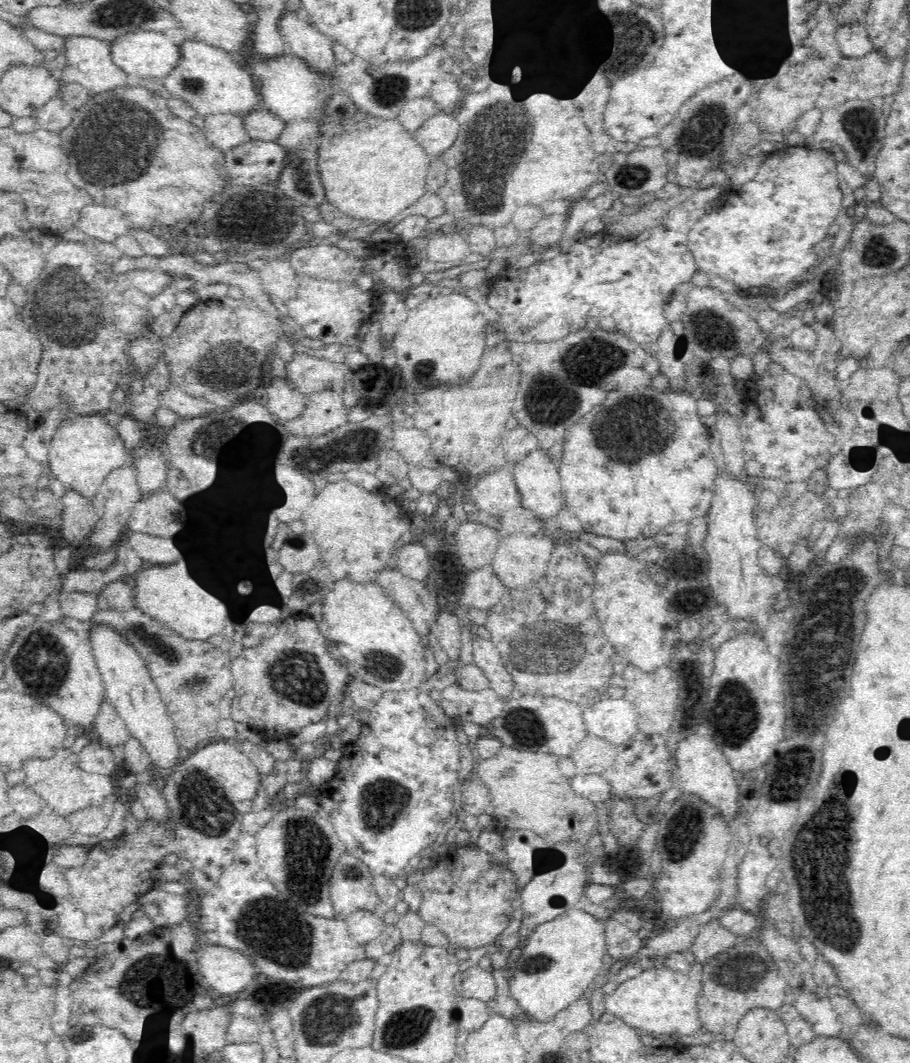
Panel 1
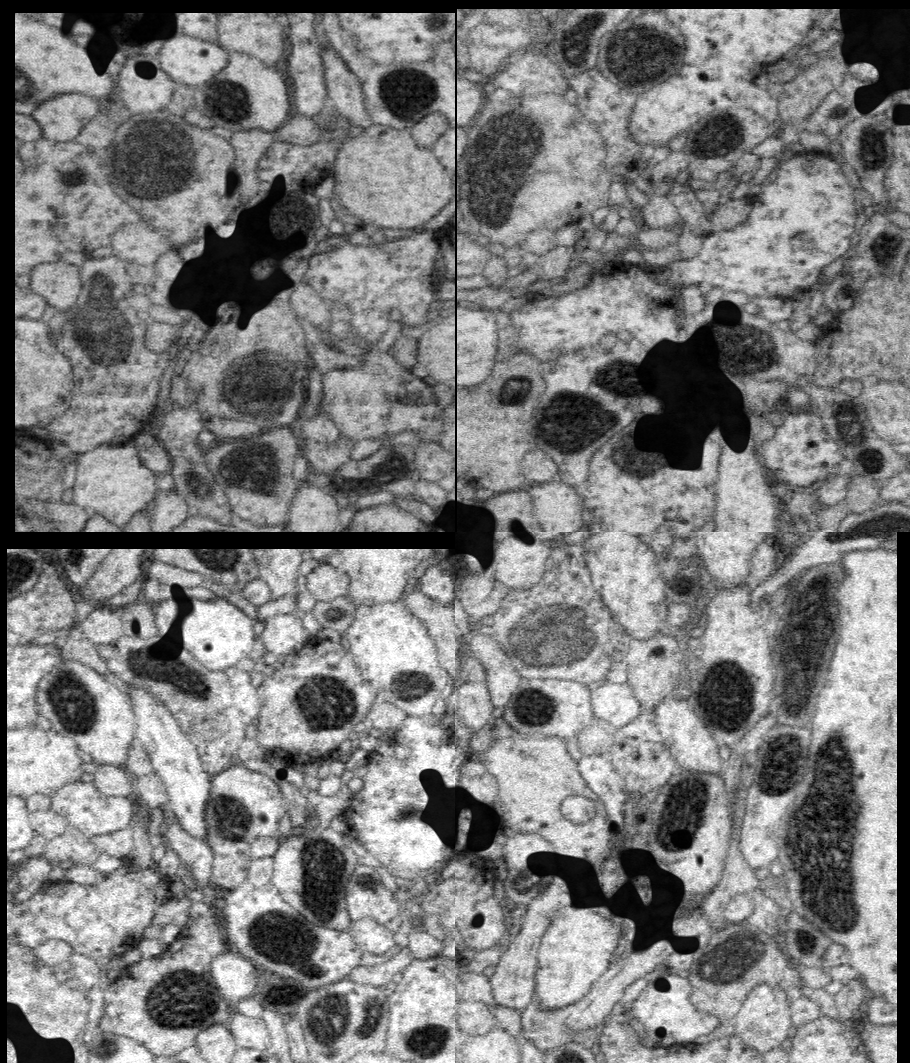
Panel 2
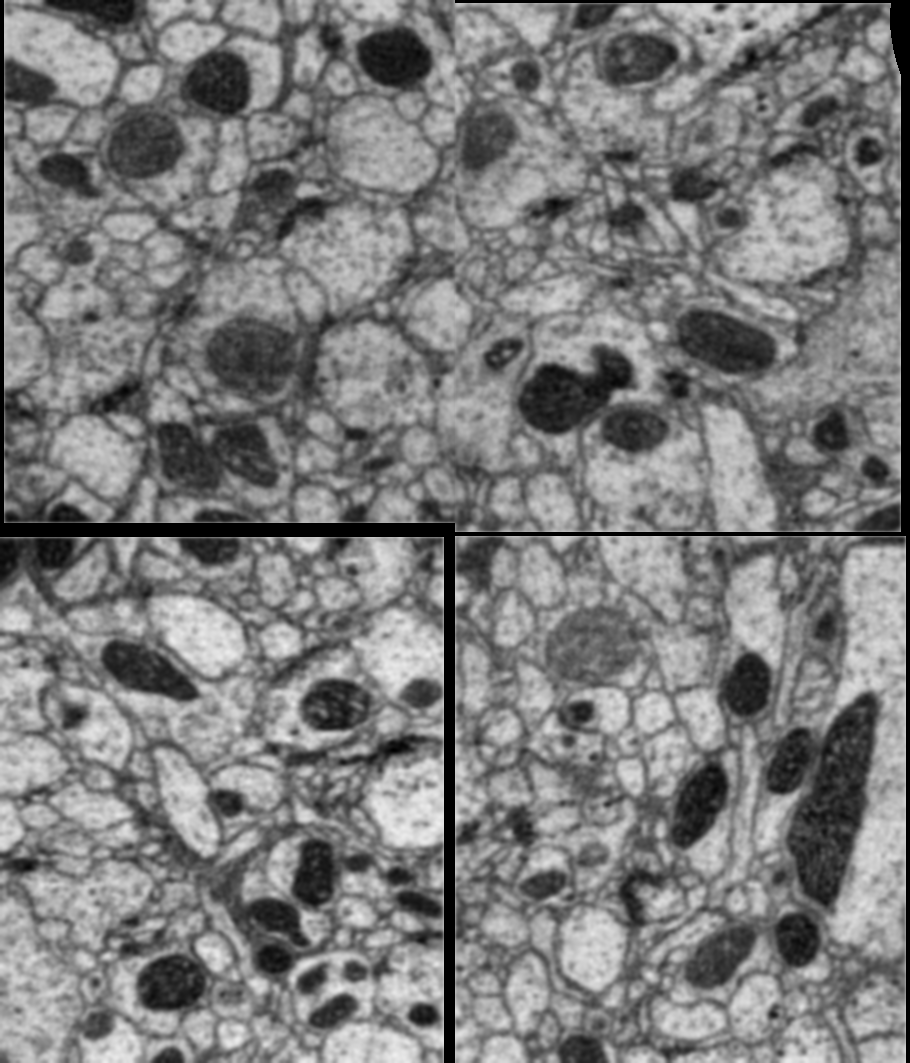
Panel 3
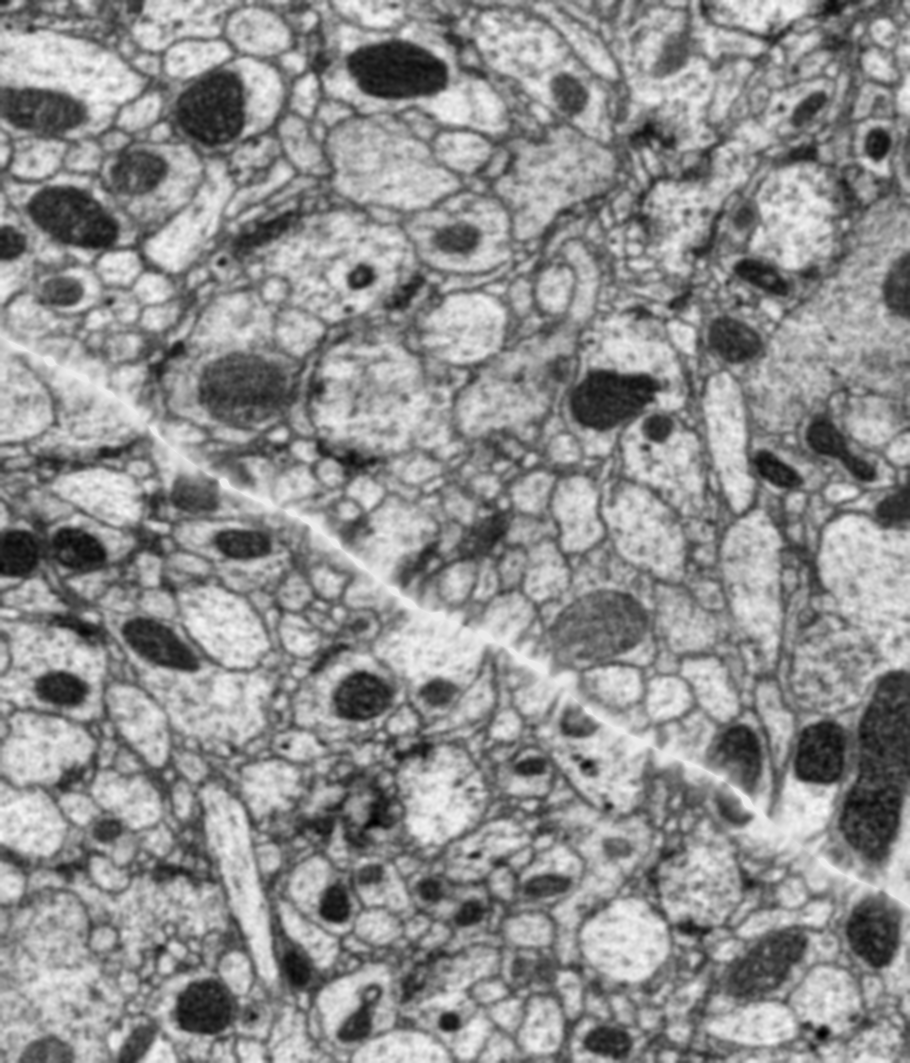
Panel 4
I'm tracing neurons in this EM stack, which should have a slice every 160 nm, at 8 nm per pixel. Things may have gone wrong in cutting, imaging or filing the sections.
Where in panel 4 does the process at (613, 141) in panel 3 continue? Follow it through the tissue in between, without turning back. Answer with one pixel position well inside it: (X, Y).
(661, 101)

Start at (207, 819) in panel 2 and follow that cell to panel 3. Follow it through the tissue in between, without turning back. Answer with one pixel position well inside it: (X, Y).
(244, 794)

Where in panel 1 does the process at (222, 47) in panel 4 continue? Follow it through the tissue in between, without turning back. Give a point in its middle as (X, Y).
(147, 57)

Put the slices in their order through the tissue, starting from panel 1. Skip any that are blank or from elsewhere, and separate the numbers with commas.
1, 2, 3, 4

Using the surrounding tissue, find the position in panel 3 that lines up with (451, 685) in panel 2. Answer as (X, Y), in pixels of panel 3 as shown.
(463, 683)

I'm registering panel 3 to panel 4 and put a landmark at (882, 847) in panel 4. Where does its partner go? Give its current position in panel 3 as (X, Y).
(841, 858)

